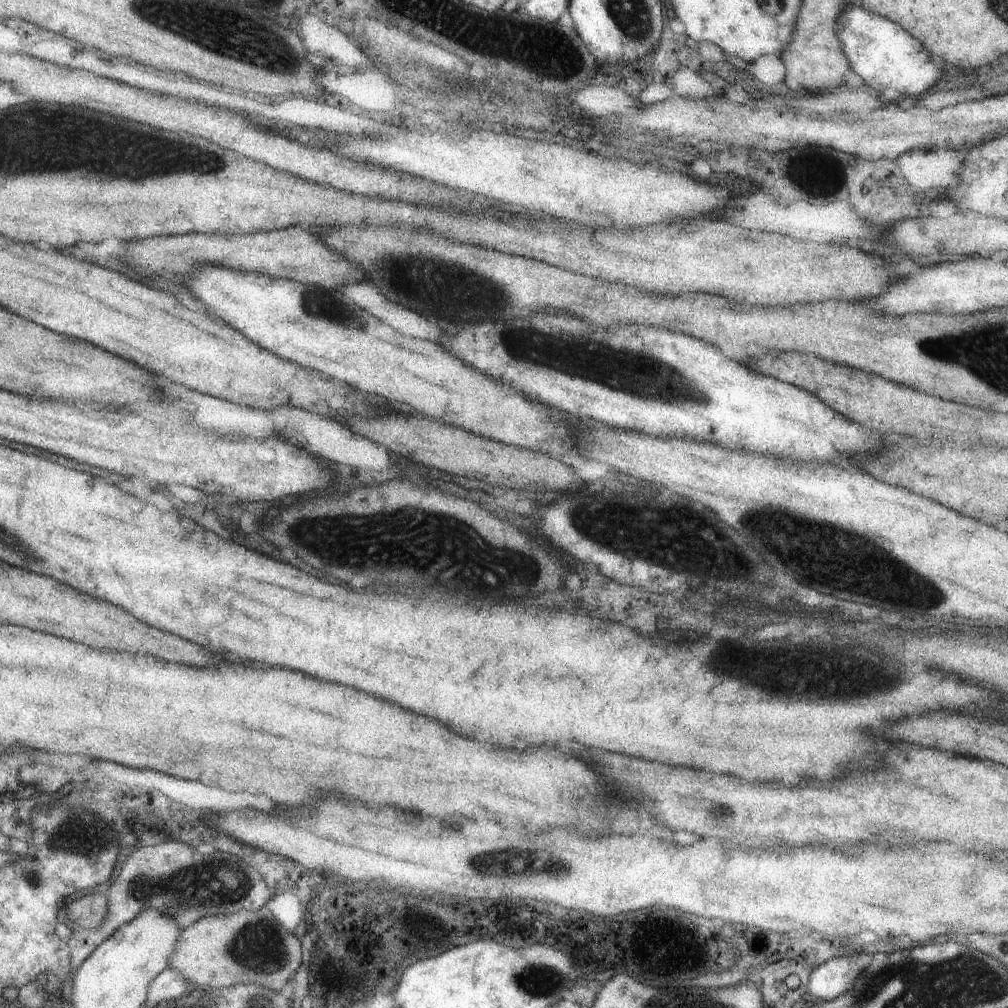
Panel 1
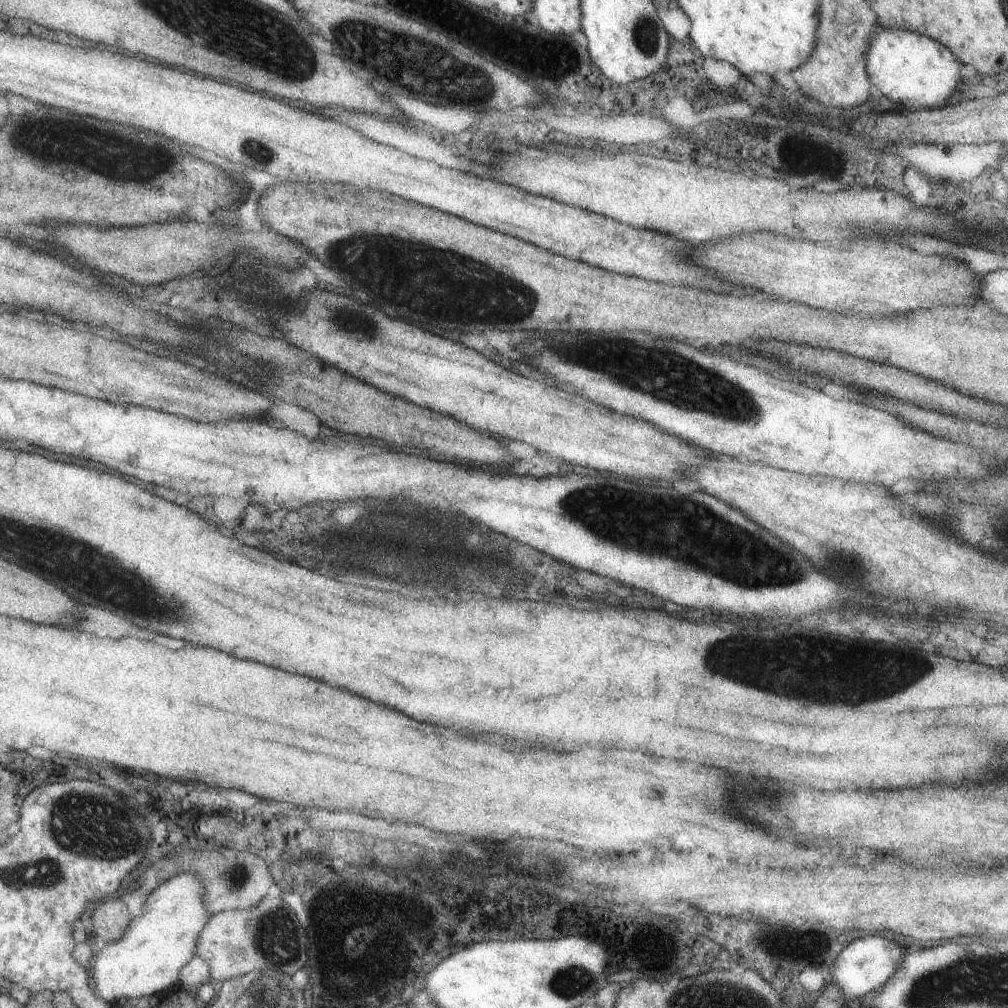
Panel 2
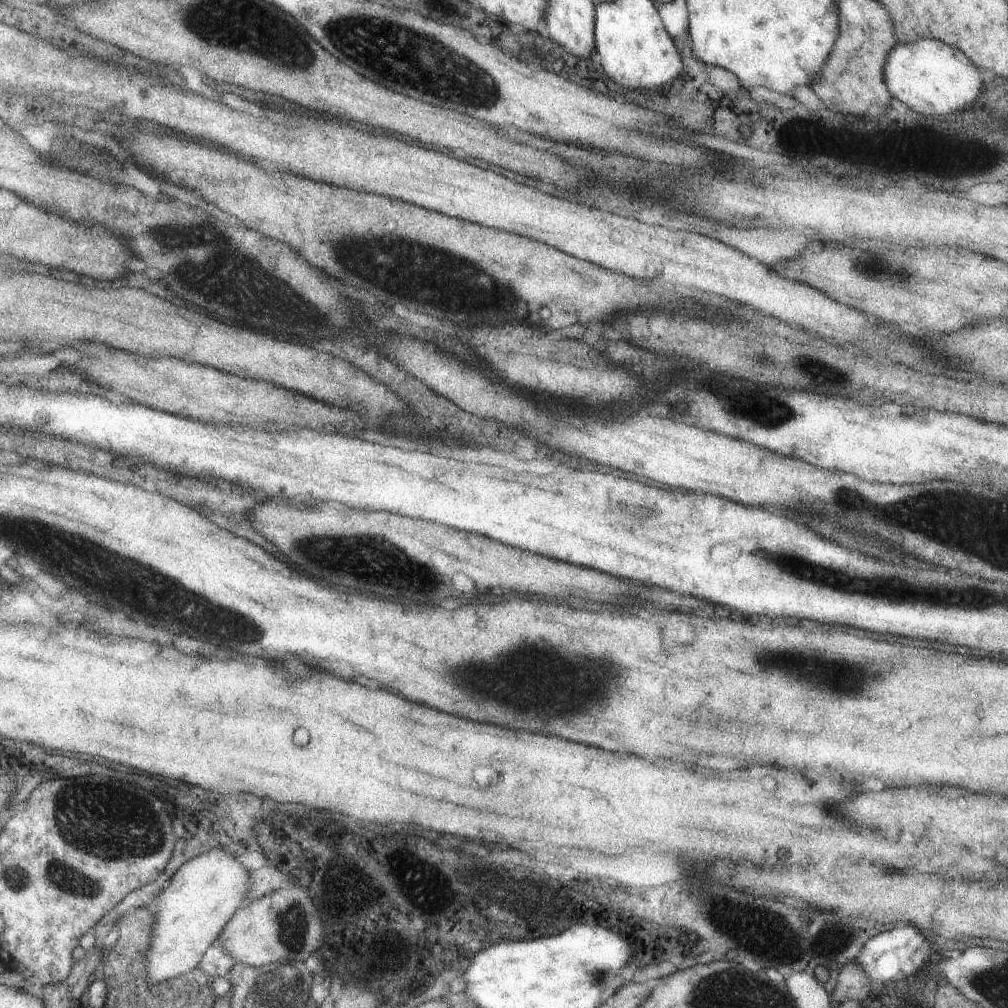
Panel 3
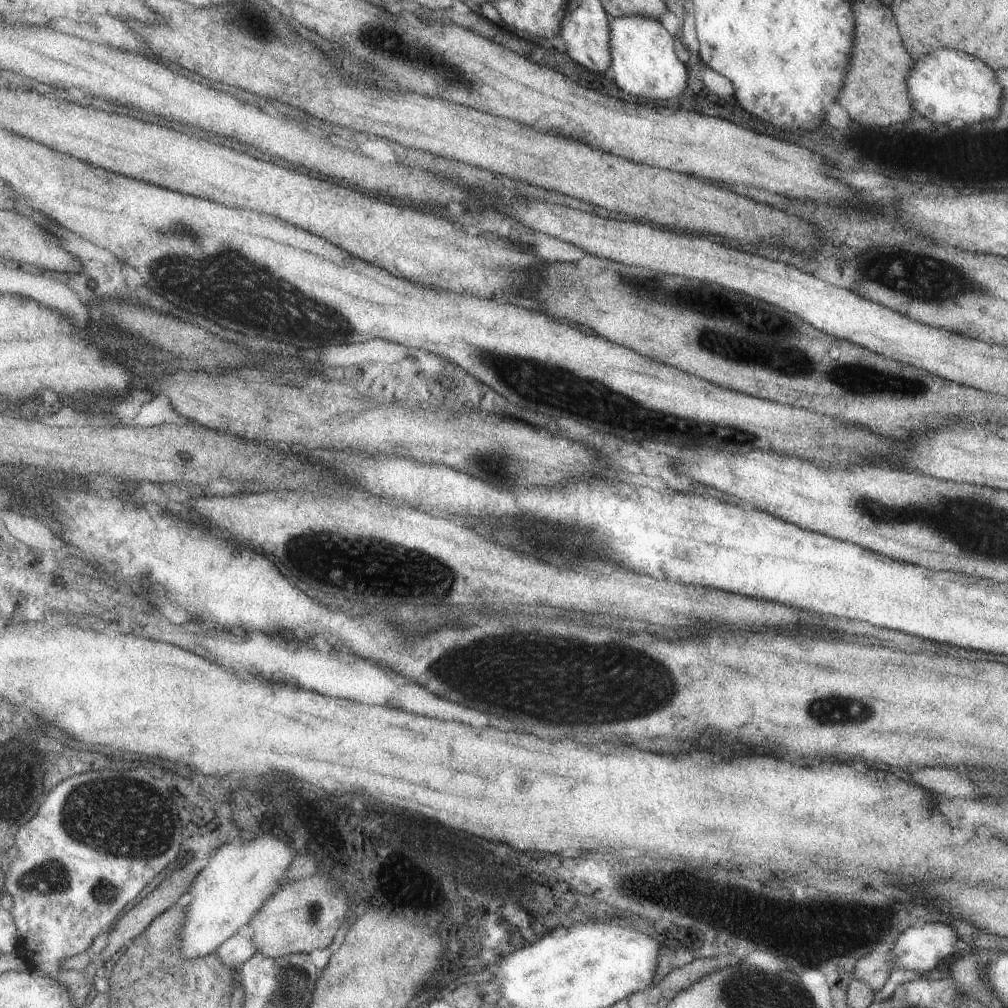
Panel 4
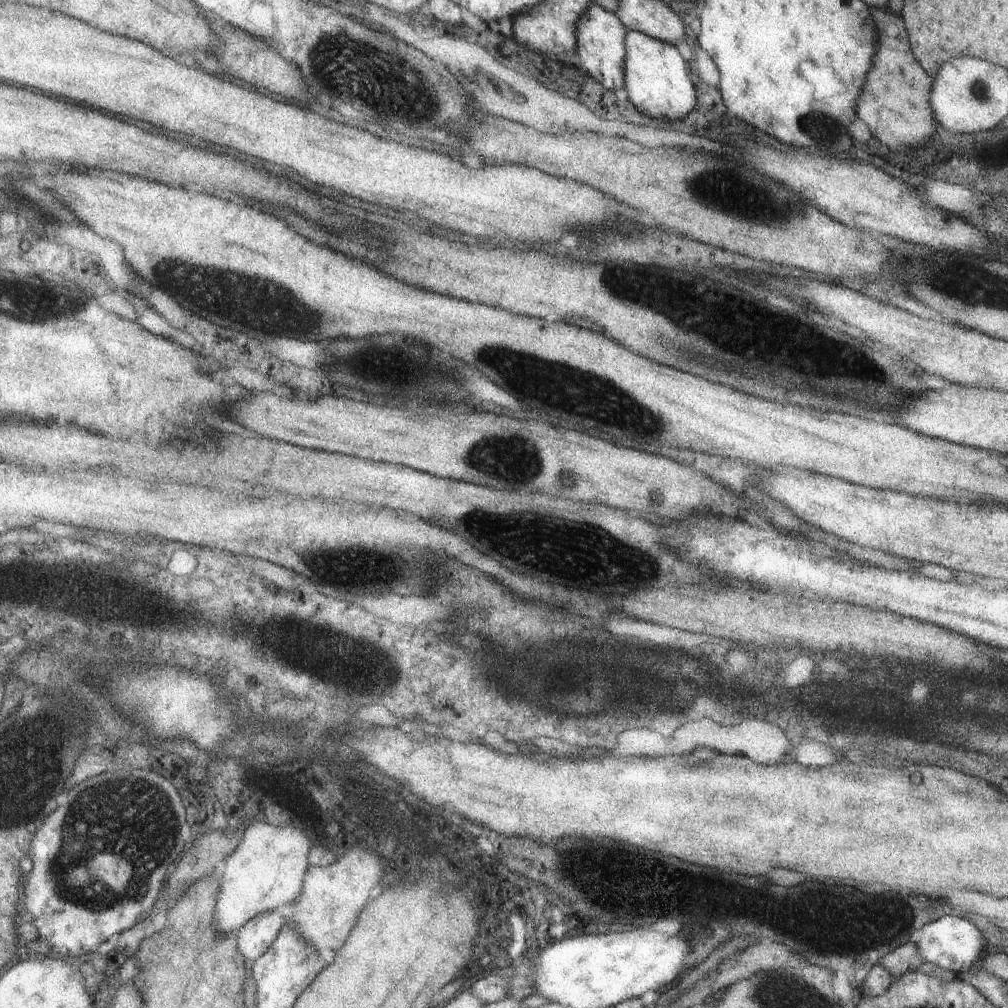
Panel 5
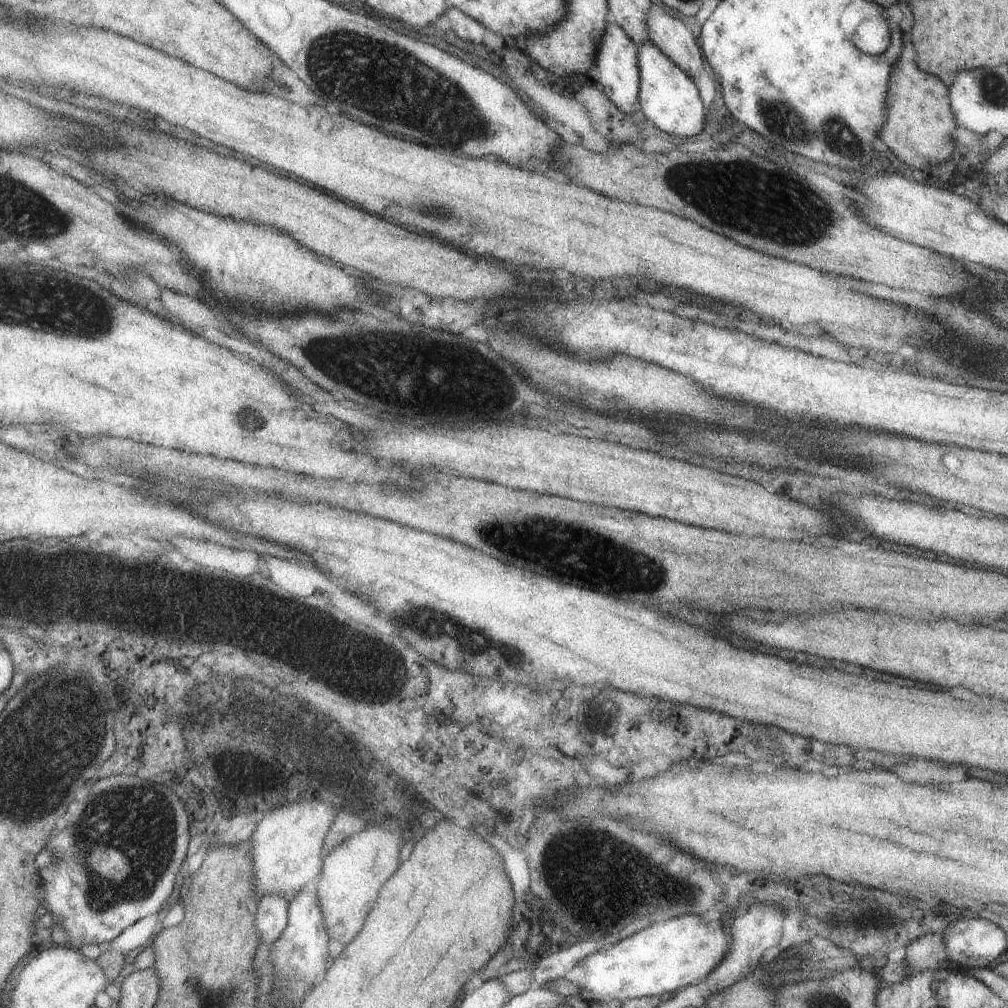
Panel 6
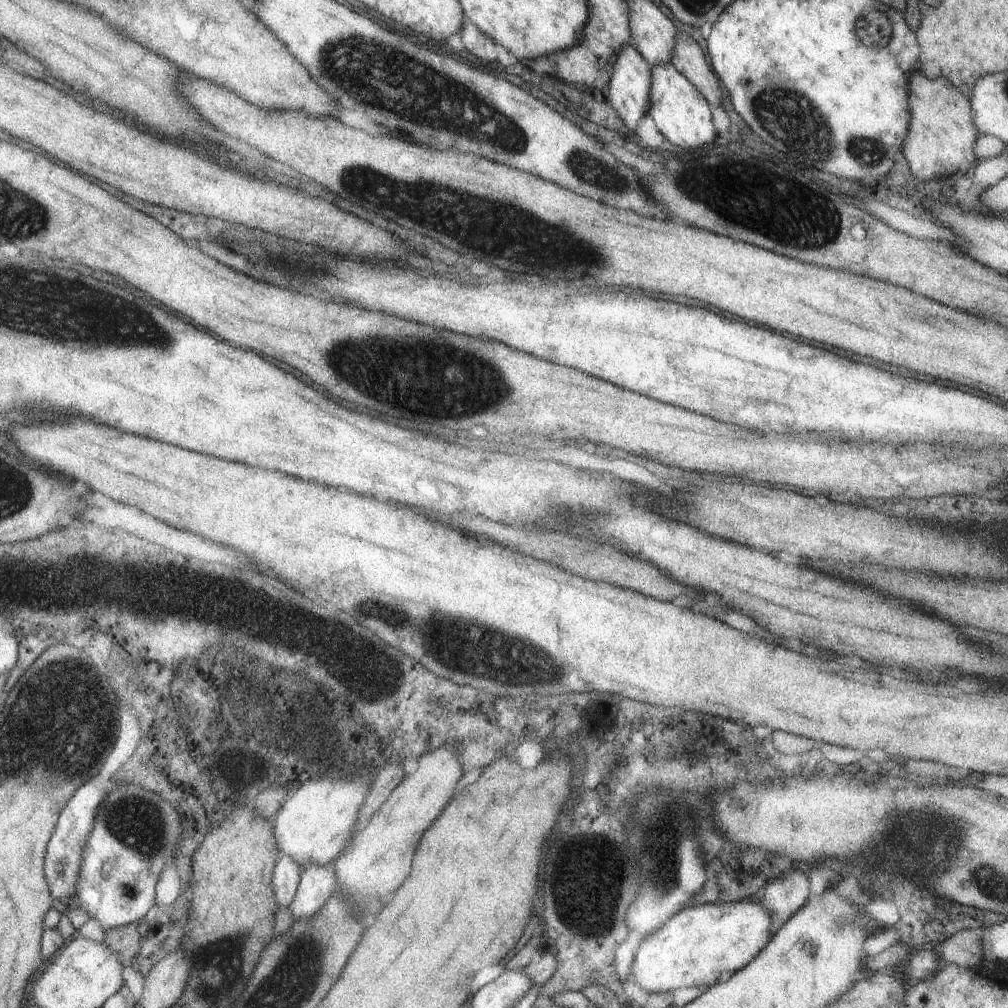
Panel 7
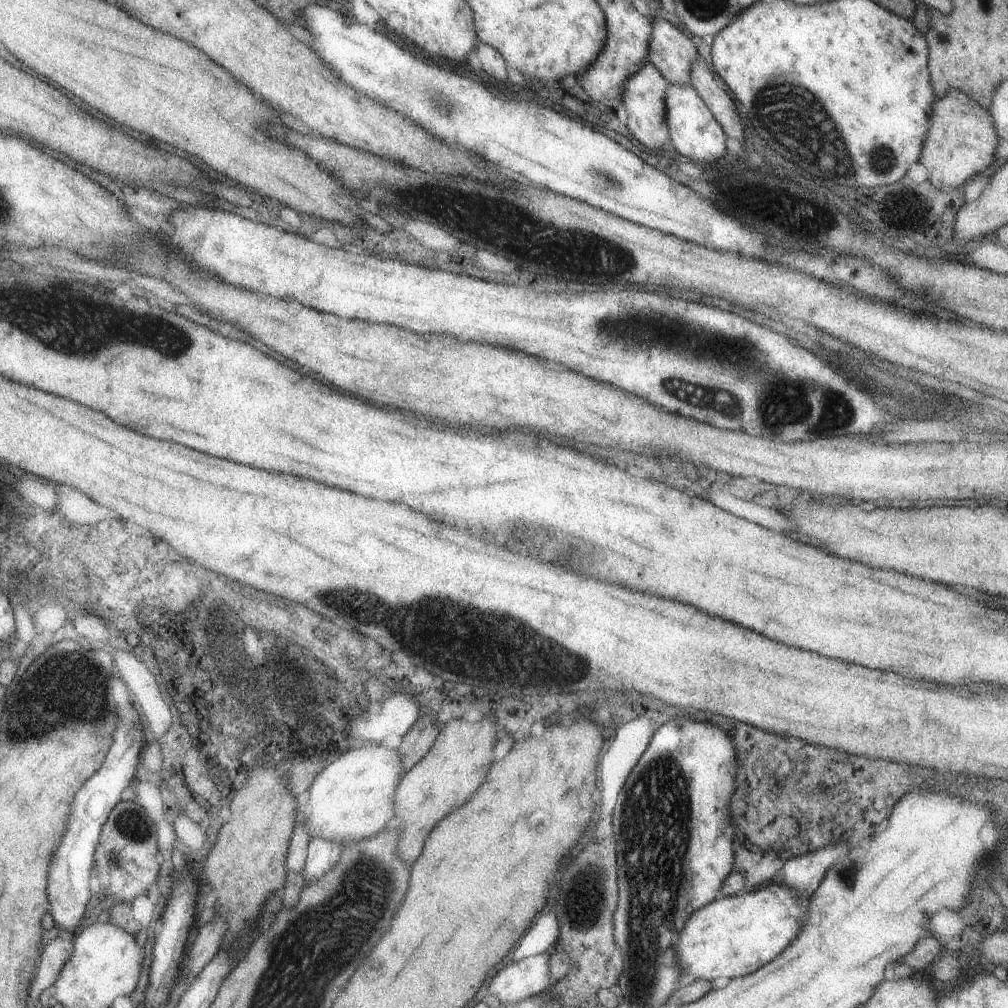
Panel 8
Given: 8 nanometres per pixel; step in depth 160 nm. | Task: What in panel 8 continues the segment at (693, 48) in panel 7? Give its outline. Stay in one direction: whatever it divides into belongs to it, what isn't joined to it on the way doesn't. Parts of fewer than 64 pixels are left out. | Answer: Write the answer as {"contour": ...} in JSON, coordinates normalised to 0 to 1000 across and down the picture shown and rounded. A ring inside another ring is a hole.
{"contour":[[[691,54],[685,65],[685,84],[697,98],[720,135],[731,141],[737,141],[737,122],[729,103],[725,95],[721,95],[721,91],[713,86],[709,73],[705,72],[703,67],[705,65],[701,65]]]}

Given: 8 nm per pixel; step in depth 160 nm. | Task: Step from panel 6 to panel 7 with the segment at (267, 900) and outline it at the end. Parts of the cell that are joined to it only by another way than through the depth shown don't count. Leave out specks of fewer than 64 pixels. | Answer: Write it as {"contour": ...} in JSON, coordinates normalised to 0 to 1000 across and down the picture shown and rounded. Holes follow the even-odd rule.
{"contour":[[[277,847],[269,868],[269,879],[275,901],[279,898],[287,899],[297,874],[298,859],[286,847]]]}

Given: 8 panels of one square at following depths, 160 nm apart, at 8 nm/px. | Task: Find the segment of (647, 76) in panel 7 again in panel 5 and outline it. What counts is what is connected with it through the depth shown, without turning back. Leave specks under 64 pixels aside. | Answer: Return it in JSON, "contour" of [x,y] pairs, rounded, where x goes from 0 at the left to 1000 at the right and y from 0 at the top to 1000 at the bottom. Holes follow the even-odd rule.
{"contour":[[[590,2],[577,12],[571,23],[570,53],[576,59],[578,67],[602,89],[612,89],[619,85],[618,59],[621,52],[618,39],[621,30],[610,14],[602,12]]]}

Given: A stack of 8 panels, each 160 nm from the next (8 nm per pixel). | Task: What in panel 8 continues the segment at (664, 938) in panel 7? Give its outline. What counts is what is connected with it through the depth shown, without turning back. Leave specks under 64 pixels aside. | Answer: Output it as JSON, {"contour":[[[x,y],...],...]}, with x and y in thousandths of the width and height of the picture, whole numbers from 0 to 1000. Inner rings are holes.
{"contour":[[[767,874],[742,886],[715,889],[688,903],[670,934],[677,972],[706,973],[713,968],[726,971],[749,964],[791,929],[800,912],[802,893],[796,901],[791,884]]]}

